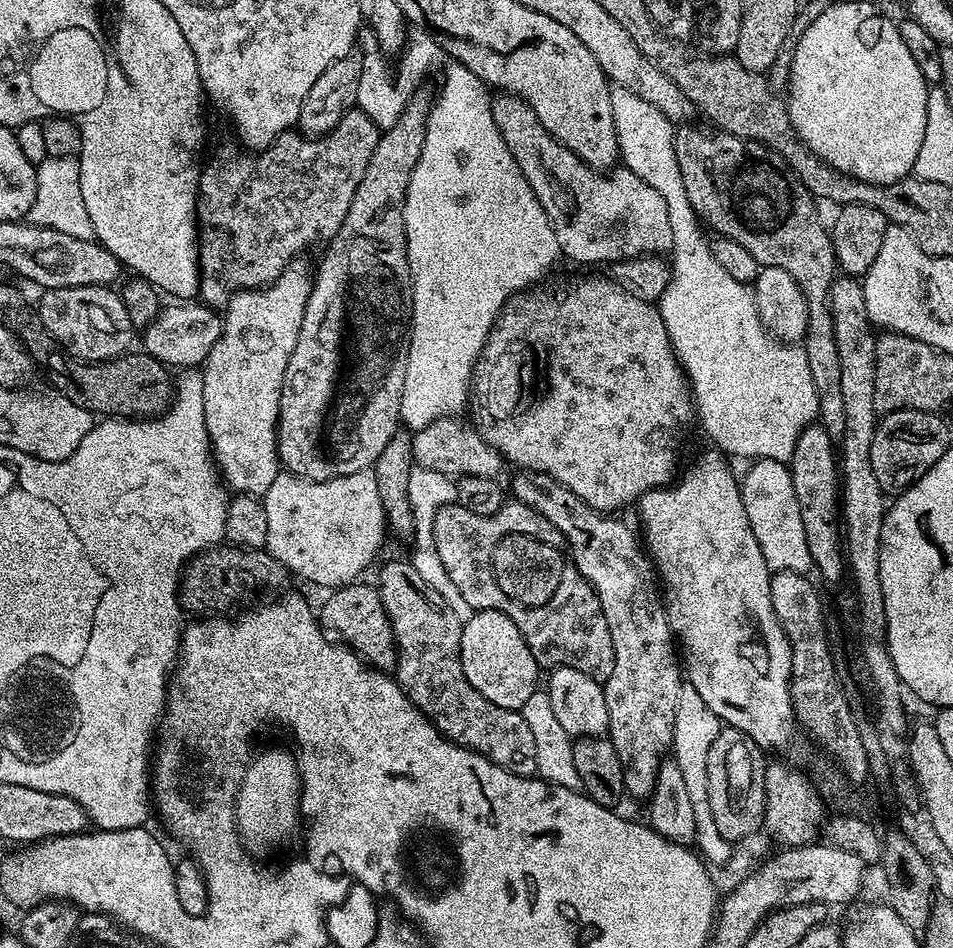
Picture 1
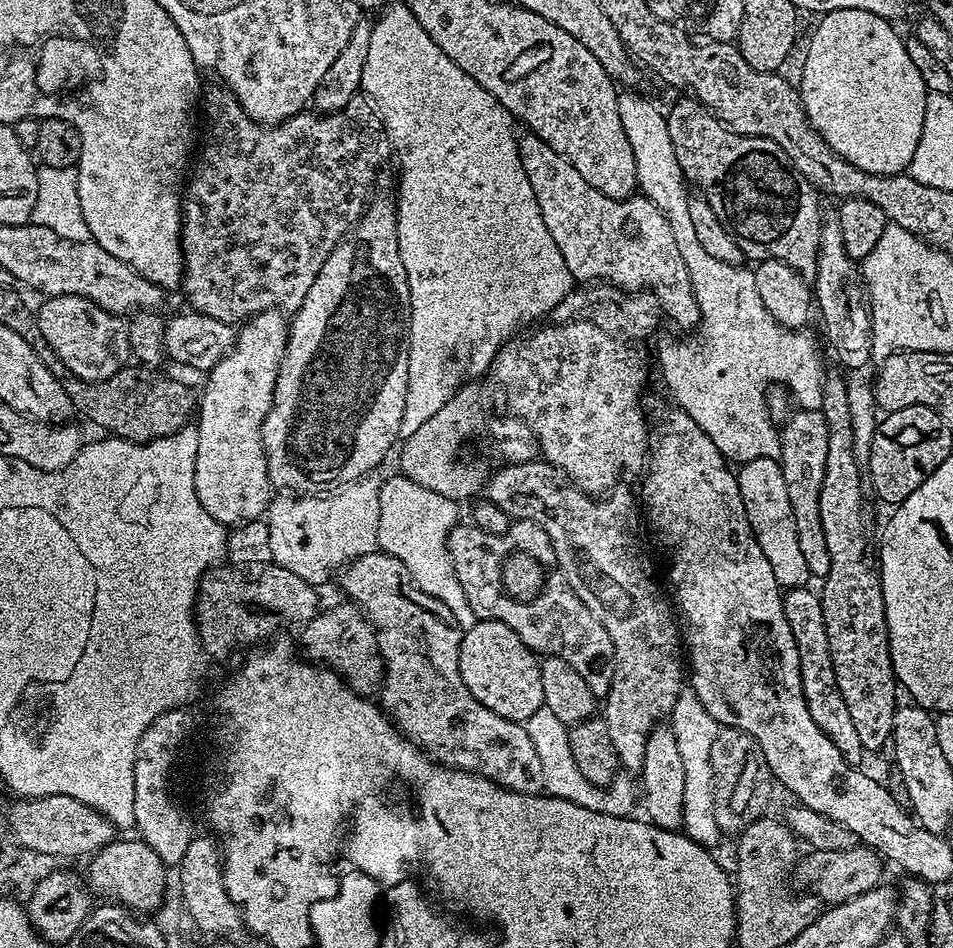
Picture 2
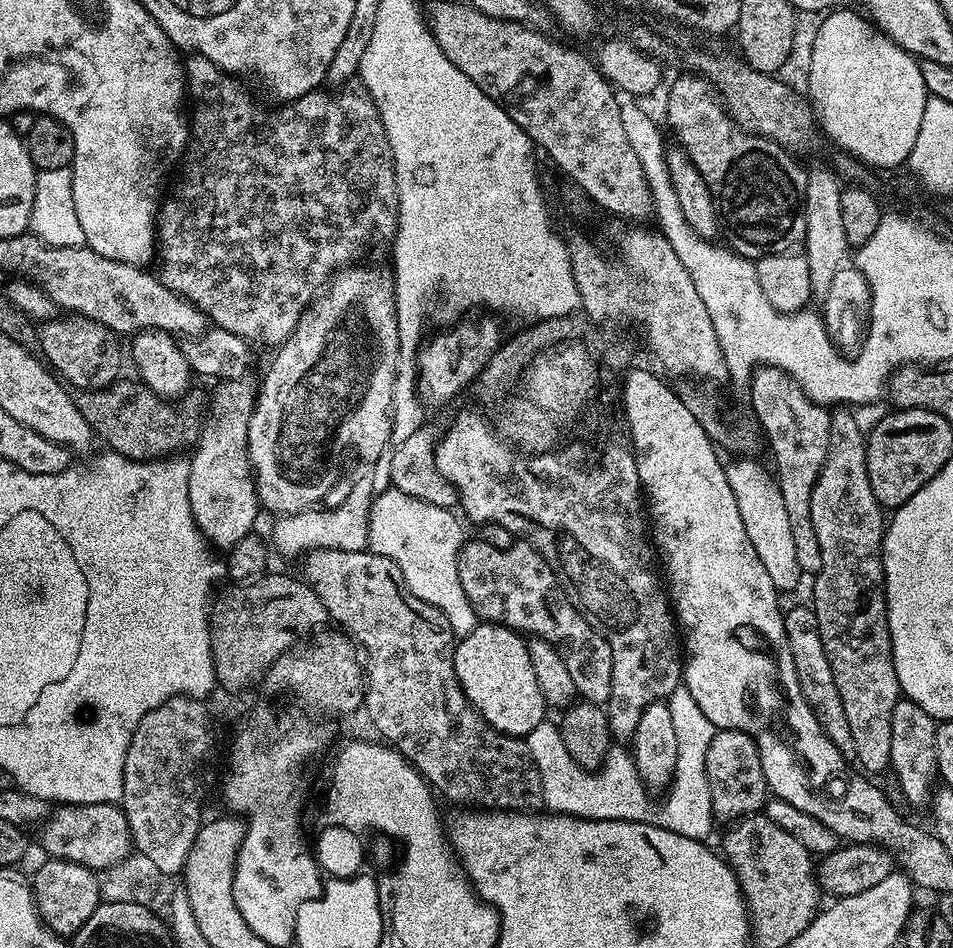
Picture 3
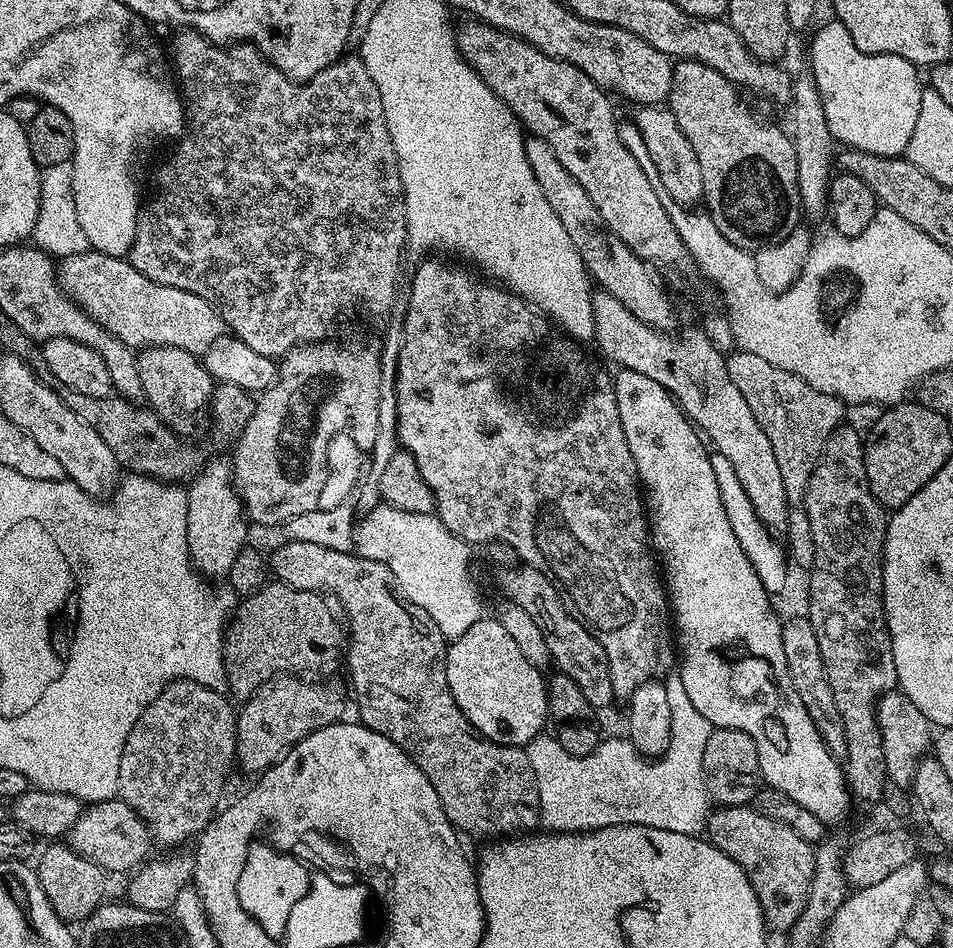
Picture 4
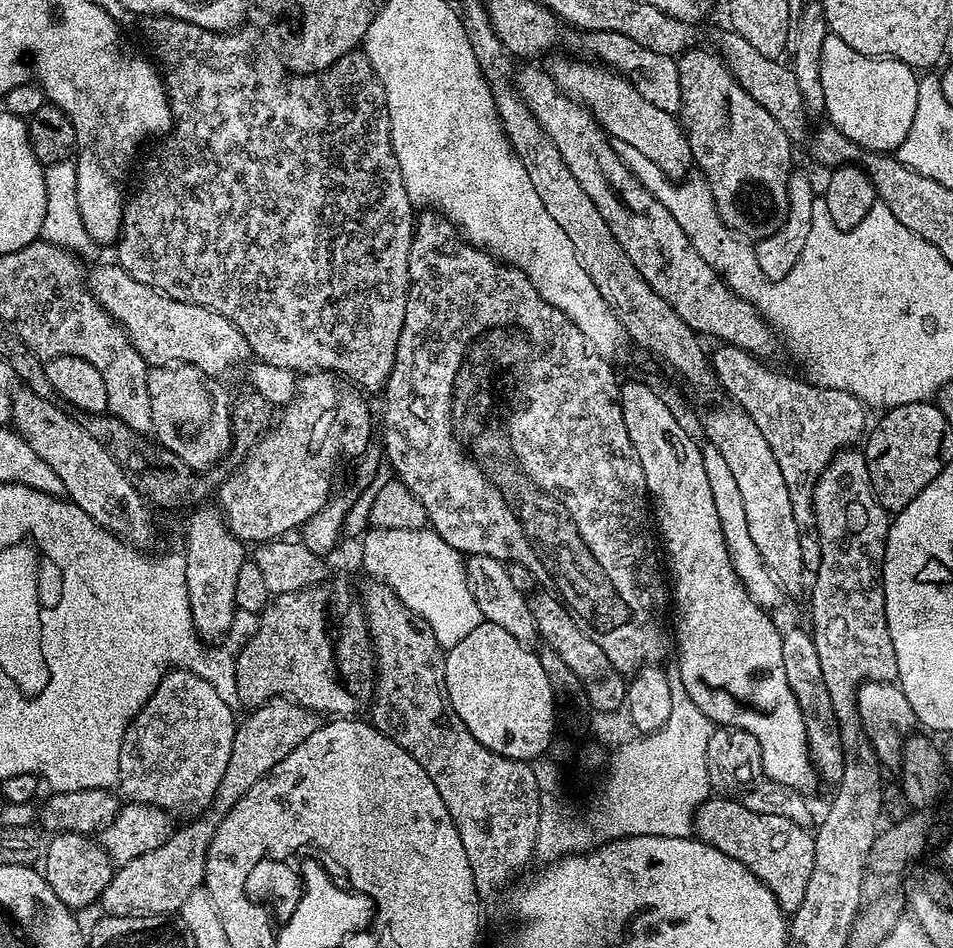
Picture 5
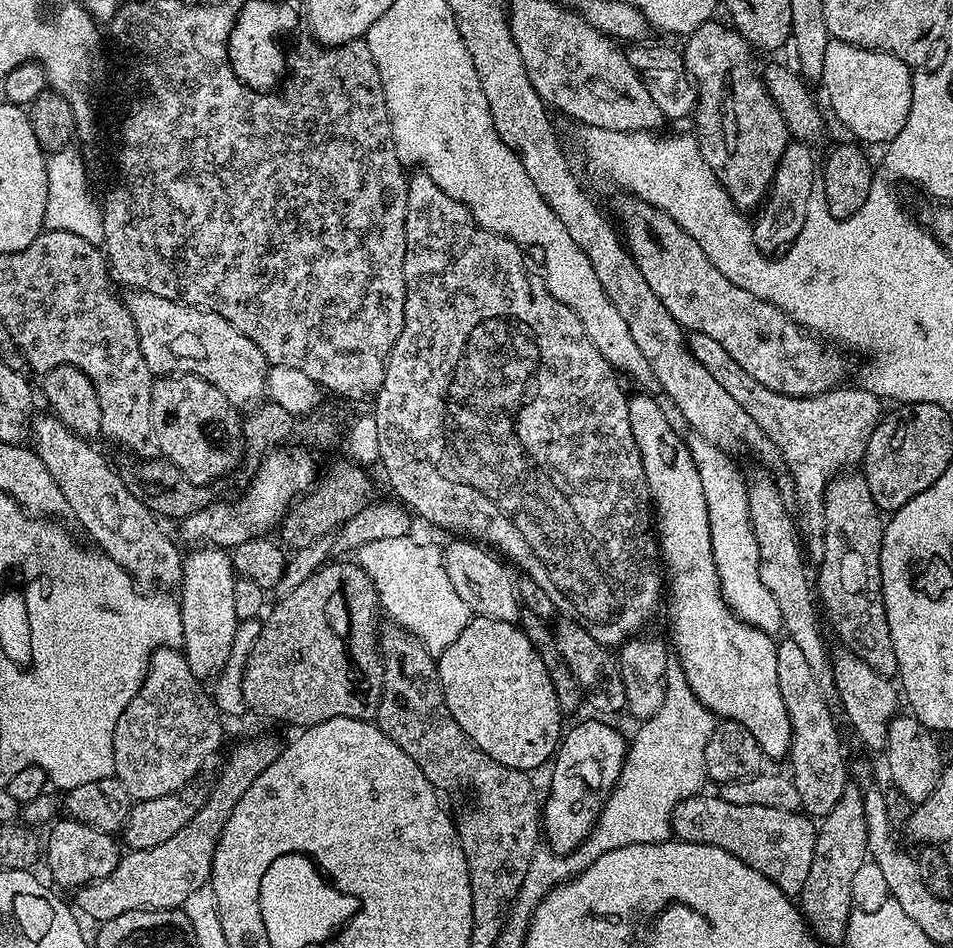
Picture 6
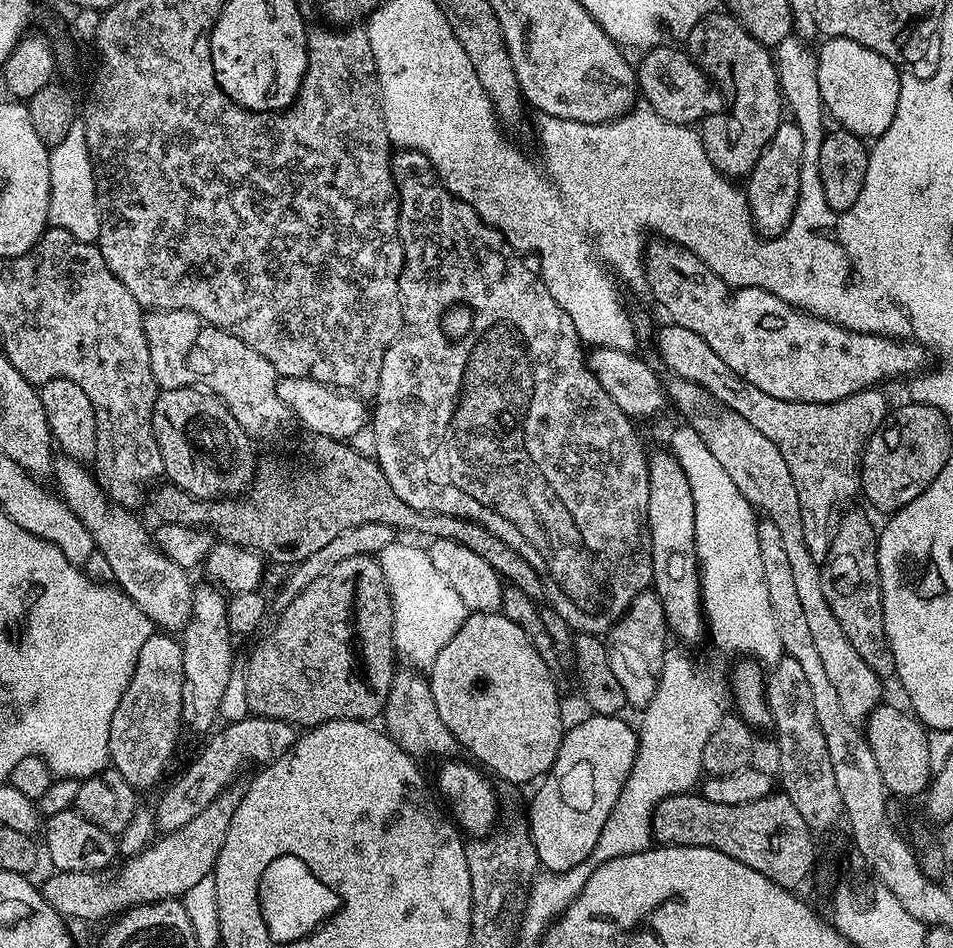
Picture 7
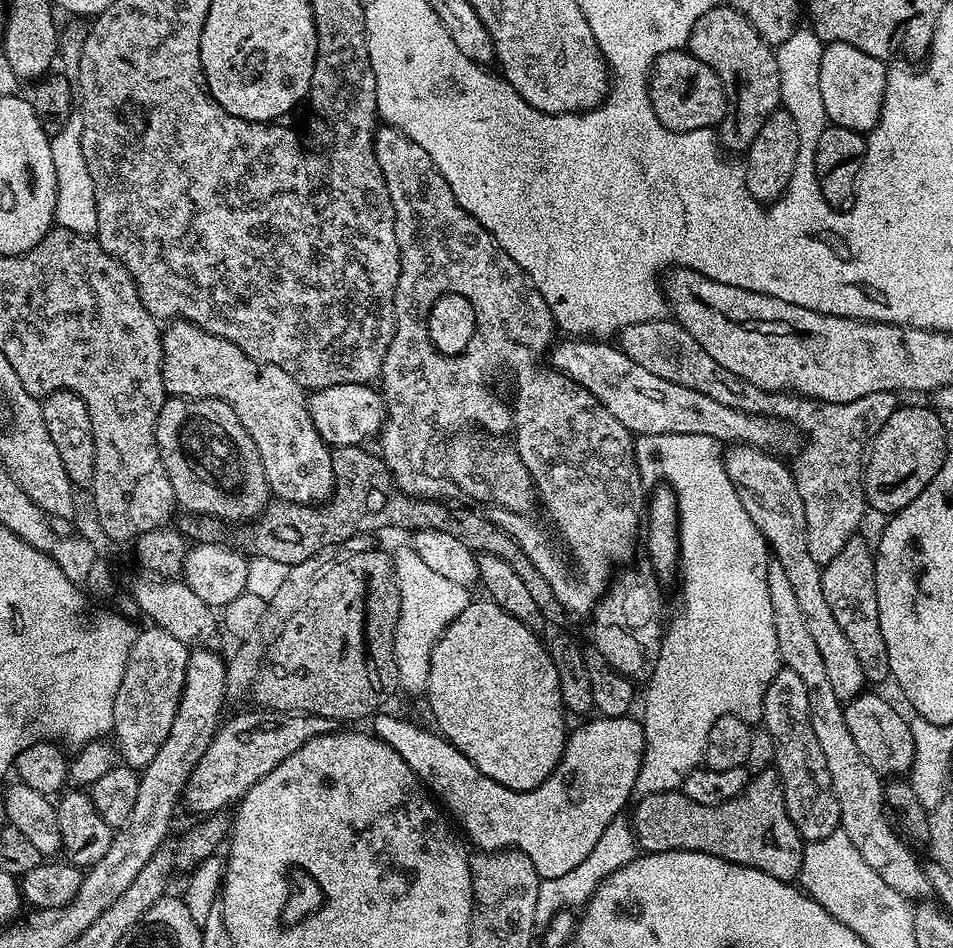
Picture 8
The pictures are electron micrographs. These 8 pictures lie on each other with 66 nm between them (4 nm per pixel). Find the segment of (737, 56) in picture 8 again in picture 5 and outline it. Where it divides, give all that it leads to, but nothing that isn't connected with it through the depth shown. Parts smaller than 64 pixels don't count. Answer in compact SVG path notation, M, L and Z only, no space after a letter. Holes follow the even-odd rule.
M703 46L690 48L688 51L680 53L676 60L676 65L678 66L678 82L682 82L682 102L680 103L678 119L683 127L684 133L688 136L695 167L698 169L698 172L700 168L699 175L707 180L708 189L712 191L716 209L724 225L731 232L736 233L737 236L755 242L761 240L763 236L774 234L774 230L778 230L778 226L782 226L782 222L784 221L784 215L788 209L788 178L794 171L794 165L792 165L794 141L788 137L786 130L782 130L782 126L778 126L778 122L774 122L774 118L770 118L770 113L762 110L762 106L758 106L758 102L754 102L754 98L750 98L750 94L742 88L735 74L724 63L724 57L713 51L711 47L709 48L703 48Z

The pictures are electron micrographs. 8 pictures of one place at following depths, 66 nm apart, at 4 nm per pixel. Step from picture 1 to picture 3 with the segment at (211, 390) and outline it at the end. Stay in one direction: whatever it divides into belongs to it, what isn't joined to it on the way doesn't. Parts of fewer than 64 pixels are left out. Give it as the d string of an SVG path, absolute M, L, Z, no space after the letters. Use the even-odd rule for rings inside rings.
M247 379L225 380L210 396L212 424L199 429L196 453L188 466L188 493L194 522L213 549L233 548L242 538L253 535L256 515L262 512L256 493L256 477L248 460L248 427L256 409L257 393Z

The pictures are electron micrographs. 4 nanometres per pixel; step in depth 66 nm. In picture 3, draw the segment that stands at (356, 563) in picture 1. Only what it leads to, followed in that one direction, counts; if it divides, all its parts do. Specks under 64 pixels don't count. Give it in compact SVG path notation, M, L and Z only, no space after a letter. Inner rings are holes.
M364 474L352 484L348 497L337 508L321 510L305 510L293 512L279 517L280 520L272 528L271 543L284 556L300 556L311 554L318 548L341 548L347 552L362 552L368 547L368 519L372 513L372 477Z

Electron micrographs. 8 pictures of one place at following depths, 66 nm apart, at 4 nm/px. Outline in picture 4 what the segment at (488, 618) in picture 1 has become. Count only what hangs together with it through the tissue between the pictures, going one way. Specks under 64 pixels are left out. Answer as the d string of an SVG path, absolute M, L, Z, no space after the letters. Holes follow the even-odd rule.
M481 618L474 622L474 626L470 626L470 630L466 630L466 634L448 644L446 682L450 686L450 694L454 694L454 702L458 702L458 710L466 714L466 718L480 735L495 744L524 748L535 736L541 735L549 723L548 686L545 677L541 669L526 662L522 650L515 644L514 638L510 638L506 626L502 626L499 619Z

